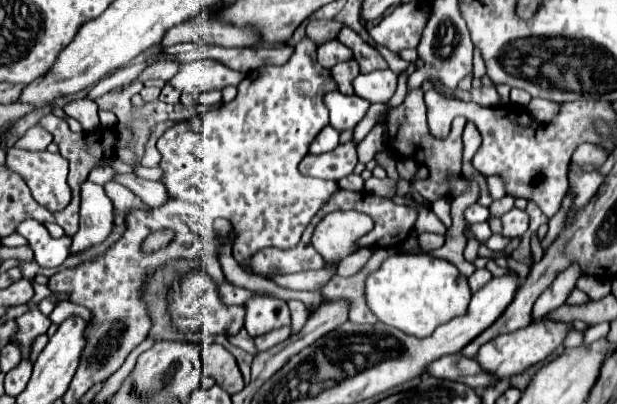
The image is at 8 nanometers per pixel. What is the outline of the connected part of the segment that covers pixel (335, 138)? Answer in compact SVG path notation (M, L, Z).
M327 125L325 129L321 129L321 133L309 145L309 153L321 155L321 153L327 153L327 151L335 149L337 145L339 145L339 133L331 125Z

